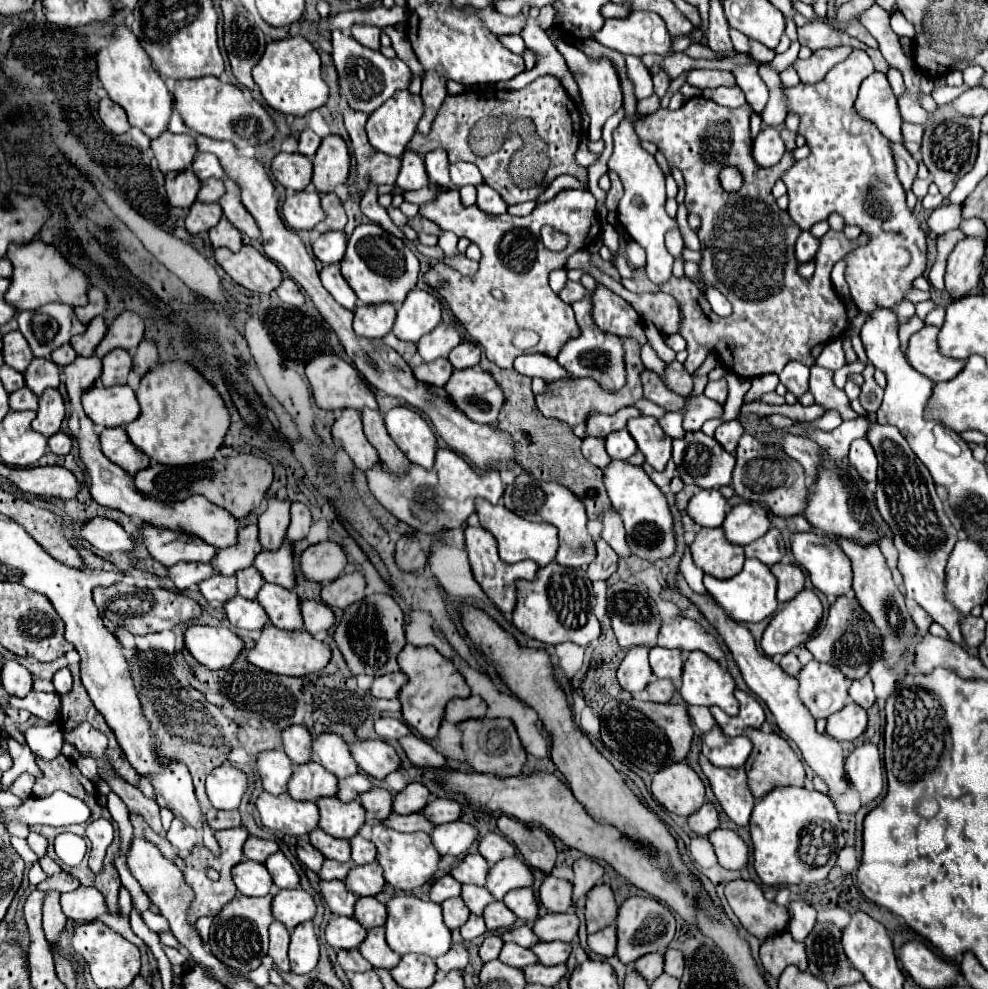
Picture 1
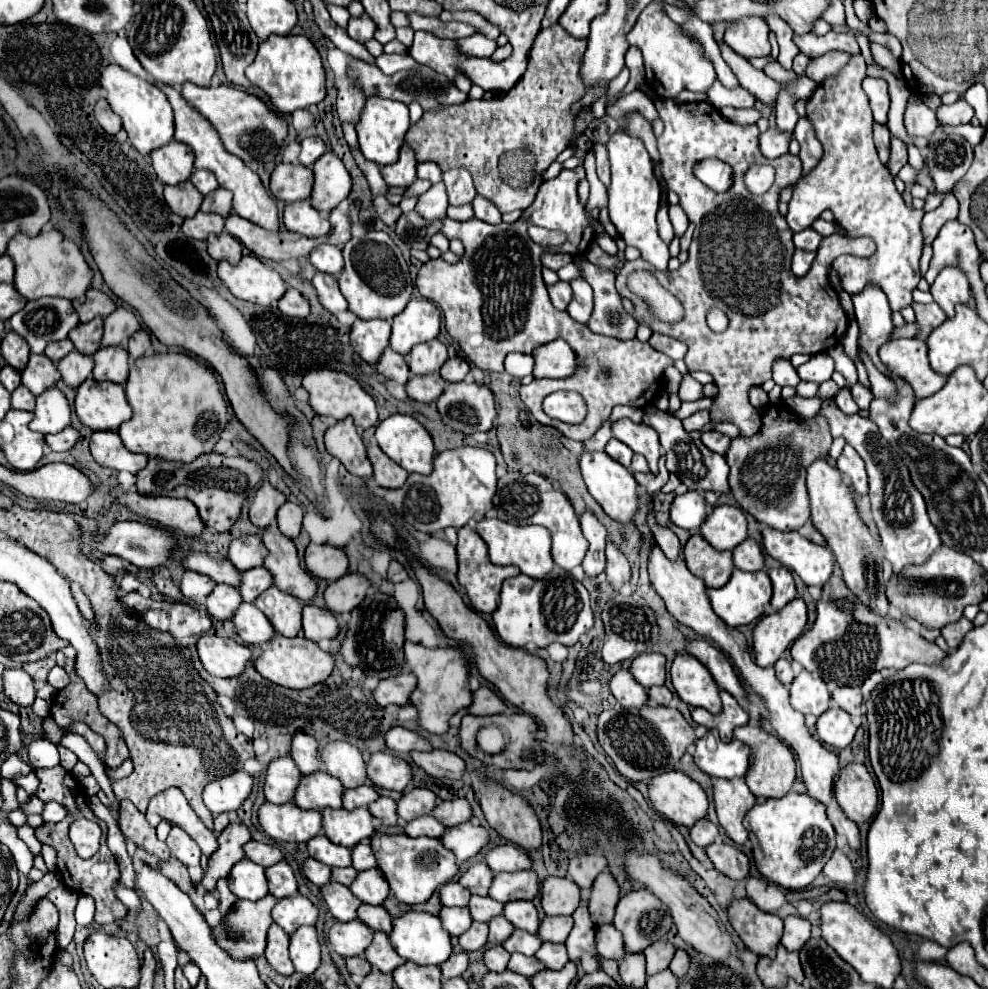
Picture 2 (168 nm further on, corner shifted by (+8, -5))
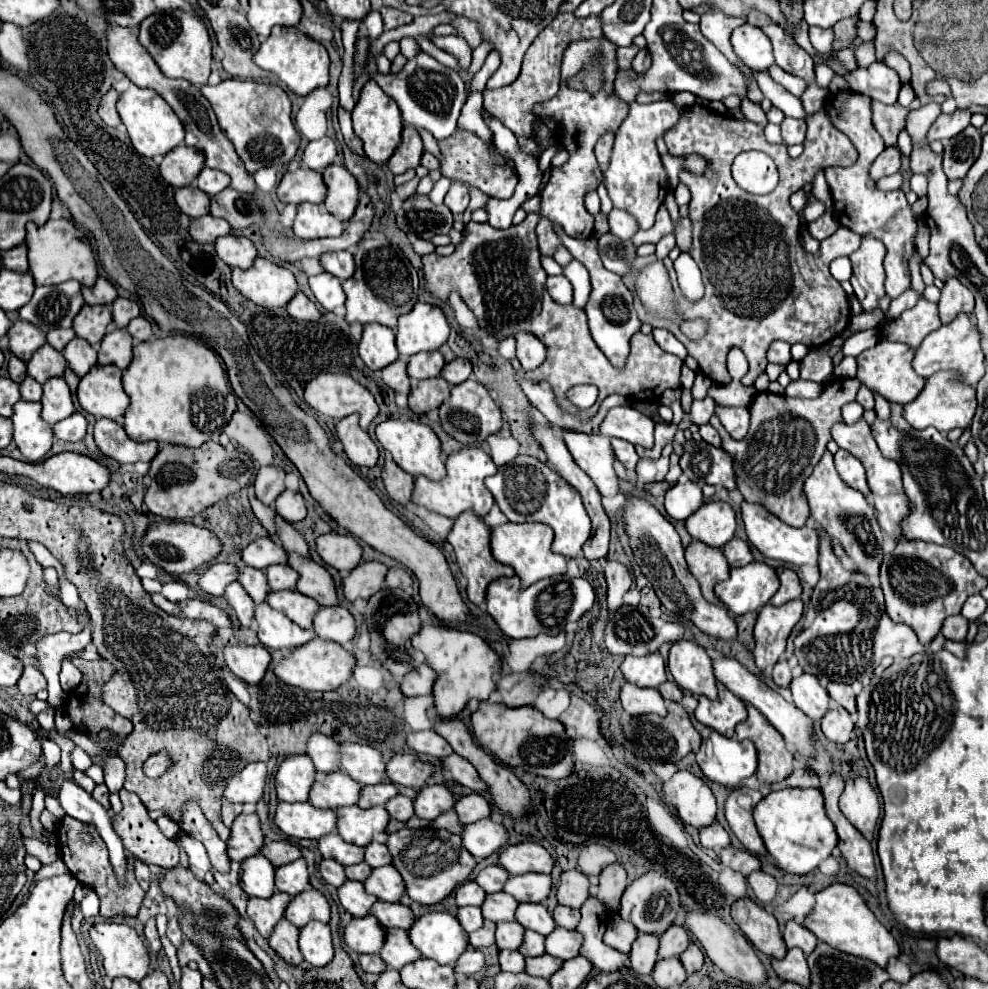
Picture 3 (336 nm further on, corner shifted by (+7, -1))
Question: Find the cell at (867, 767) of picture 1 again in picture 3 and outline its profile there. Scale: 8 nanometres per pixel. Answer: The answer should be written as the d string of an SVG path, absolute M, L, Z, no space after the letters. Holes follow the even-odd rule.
M853 777L845 781L845 791L841 795L839 807L849 819L849 823L853 823L855 829L859 829L865 837L871 839L879 823L881 805L877 793L865 777Z

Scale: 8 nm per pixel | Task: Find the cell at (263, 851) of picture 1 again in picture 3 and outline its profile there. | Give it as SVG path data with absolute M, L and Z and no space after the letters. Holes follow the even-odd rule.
M269 841L269 843L263 845L261 853L263 853L275 867L293 863L295 859L301 857L301 849L299 849L297 845L293 845L293 843L289 843L289 841L279 841L279 843Z

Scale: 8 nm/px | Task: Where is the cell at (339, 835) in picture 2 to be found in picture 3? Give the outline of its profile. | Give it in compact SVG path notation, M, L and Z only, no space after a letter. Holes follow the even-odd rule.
M339 807L337 809L337 831L347 843L355 843L367 847L375 833L383 833L389 823L389 813L385 807L371 807L361 809L353 807Z

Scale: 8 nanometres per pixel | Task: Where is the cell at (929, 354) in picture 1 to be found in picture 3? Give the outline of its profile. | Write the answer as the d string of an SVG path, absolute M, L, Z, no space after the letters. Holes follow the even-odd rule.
M881 341L857 357L857 379L861 381L861 385L865 385L869 391L875 391L889 403L905 405L905 403L913 401L925 385L925 379L917 377L911 367L913 355L915 355L915 351L903 343Z

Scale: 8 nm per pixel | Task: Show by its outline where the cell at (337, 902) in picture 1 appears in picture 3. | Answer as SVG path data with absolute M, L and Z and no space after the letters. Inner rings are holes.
M347 881L343 887L339 887L339 899L341 899L341 905L353 917L365 917L365 915L369 915L371 905L377 901L375 895L369 895L363 889L361 881Z

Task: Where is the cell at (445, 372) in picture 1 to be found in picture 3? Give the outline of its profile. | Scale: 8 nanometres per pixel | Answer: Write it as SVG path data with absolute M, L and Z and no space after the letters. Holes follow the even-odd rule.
M429 379L427 383L417 383L409 395L409 407L415 415L423 415L429 409L437 409L445 399L449 399L449 383L439 379Z

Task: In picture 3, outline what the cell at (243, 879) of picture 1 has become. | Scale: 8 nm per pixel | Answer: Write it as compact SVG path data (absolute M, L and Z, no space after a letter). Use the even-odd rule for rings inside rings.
M265 855L249 857L241 863L241 887L249 897L271 897L275 893L275 867Z

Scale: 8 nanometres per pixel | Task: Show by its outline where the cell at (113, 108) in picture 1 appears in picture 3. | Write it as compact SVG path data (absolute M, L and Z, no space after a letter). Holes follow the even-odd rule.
M111 89L109 93L103 95L103 99L101 99L101 103L99 103L99 115L101 115L101 119L103 119L109 127L117 127L117 125L121 123L121 117L119 117L117 107L115 107L117 99L119 99L119 91L117 91L117 89Z

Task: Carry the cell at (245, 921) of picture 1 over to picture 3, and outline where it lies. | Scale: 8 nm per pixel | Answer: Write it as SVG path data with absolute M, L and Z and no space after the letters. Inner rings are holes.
M275 891L269 899L251 897L247 905L247 915L253 919L257 931L267 939L273 933L273 927L283 919L283 913L289 905L291 897L287 893Z

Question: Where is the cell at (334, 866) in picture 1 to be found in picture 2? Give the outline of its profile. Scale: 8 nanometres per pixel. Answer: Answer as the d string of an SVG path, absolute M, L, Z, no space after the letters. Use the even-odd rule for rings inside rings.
M336 867L336 869L332 869L332 881L338 881L342 885L350 885L356 879L356 875L358 875L358 871L354 867L342 867L342 869Z

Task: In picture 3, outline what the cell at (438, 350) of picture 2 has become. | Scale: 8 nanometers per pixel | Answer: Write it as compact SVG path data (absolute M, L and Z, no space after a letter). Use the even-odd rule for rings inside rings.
M425 351L425 353L411 357L411 361L407 365L407 373L411 379L423 381L423 379L439 377L443 365L445 365L445 361L439 351Z

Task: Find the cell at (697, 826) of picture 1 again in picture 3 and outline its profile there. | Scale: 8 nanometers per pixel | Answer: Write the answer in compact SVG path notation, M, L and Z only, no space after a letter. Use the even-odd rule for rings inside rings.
M713 823L701 829L701 845L713 851L721 851L731 845L731 839L729 839L729 833L719 823Z

